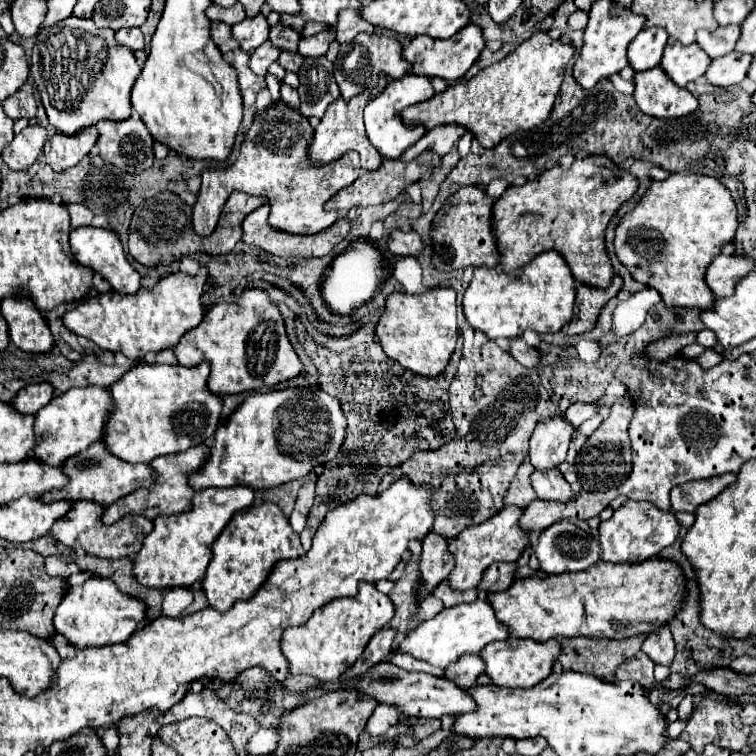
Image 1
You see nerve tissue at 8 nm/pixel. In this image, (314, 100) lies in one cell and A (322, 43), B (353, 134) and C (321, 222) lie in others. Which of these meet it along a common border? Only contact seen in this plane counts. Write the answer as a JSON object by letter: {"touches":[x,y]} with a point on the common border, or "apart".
{"A":{"touches":[315,56]},"B":{"touches":[328,105]},"C":{"touches":[303,115]}}

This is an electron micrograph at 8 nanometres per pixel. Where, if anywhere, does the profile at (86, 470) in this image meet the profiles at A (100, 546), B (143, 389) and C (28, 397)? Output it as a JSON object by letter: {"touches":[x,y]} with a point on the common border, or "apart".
{"A":{"touches":[90,502]},"B":{"touches":[119,458]},"C":"apart"}

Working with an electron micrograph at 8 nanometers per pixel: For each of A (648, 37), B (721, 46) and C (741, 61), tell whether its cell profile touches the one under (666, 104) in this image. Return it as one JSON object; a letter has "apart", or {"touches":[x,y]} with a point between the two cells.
{"A":{"touches":[647,69]},"B":"apart","C":"apart"}

